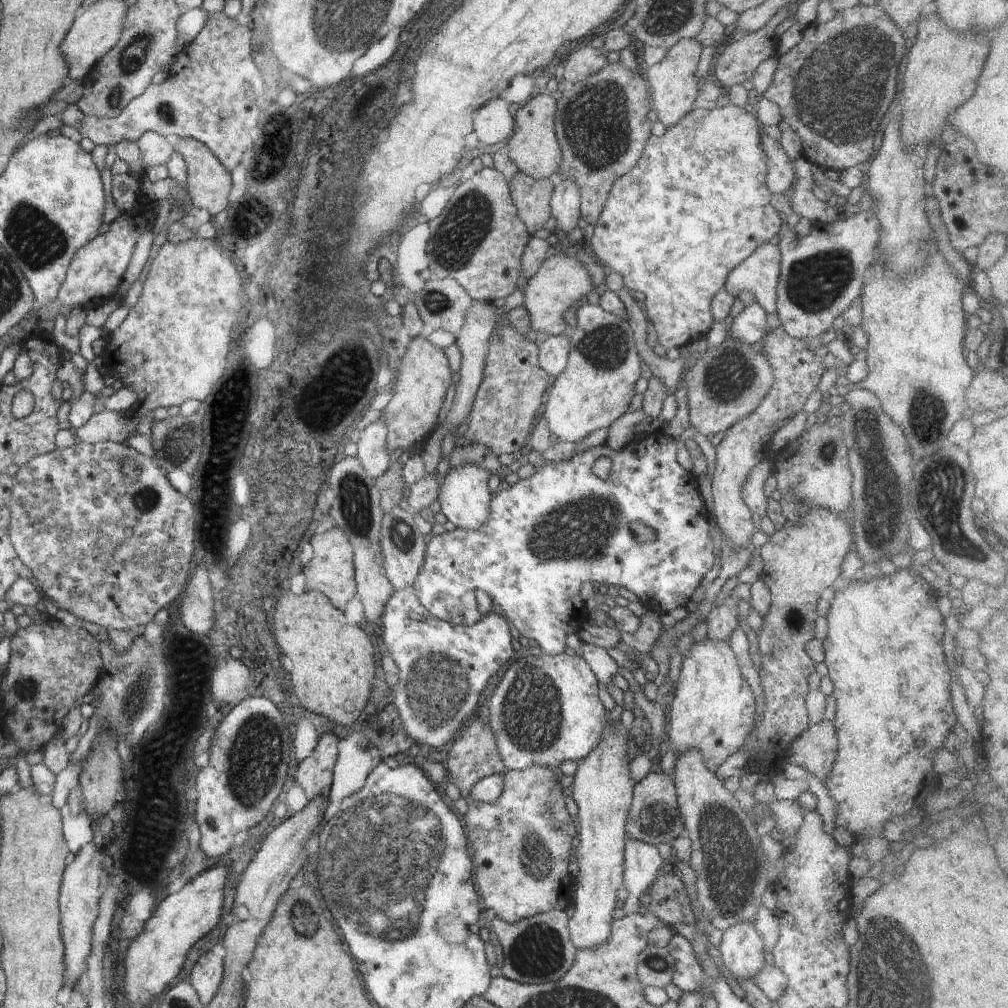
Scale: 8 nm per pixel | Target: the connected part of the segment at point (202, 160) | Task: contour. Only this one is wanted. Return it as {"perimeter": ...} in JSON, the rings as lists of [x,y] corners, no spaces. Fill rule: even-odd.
{"perimeter":[[[190,137],[178,140],[178,150],[187,166],[187,194],[190,204],[199,209],[206,208],[212,218],[228,208],[228,195],[232,190],[231,174],[226,170],[216,155],[202,142]]]}

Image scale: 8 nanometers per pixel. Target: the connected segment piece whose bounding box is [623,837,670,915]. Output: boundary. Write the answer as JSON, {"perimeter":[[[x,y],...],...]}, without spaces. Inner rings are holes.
{"perimeter":[[[627,837],[625,841],[624,887],[629,892],[625,902],[627,915],[638,913],[640,897],[646,888],[670,865],[660,857],[658,849],[650,843]]]}

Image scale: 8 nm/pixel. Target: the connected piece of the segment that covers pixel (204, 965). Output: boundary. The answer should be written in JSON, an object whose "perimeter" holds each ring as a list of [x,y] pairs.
{"perimeter":[[[216,953],[204,954],[194,964],[190,984],[196,989],[205,1006],[215,997],[223,979],[223,957]]]}

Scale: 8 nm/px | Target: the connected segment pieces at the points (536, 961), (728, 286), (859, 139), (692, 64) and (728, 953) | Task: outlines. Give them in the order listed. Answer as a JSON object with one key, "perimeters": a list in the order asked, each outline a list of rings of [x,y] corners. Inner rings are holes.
{"perimeters":[[[[552,909],[515,923],[498,916],[491,920],[488,925],[496,932],[504,953],[503,976],[527,985],[560,980],[572,968],[577,951],[569,935],[569,919],[565,910]]],[[[761,244],[728,274],[724,289],[734,298],[742,291],[750,292],[768,315],[776,313],[781,256],[778,245]]],[[[858,4],[851,9],[837,11],[832,20],[818,24],[811,24],[802,31],[802,38],[800,42],[783,55],[778,55],[779,62],[774,72],[772,82],[769,84],[766,92],[763,96],[777,104],[780,107],[780,114],[782,121],[786,122],[797,136],[800,136],[802,157],[808,160],[812,164],[816,164],[824,170],[832,169],[836,171],[843,171],[850,167],[855,167],[857,164],[862,164],[871,158],[871,153],[875,147],[874,136],[880,128],[880,122],[882,118],[886,116],[886,110],[888,110],[888,104],[892,102],[894,98],[894,92],[896,92],[896,75],[898,74],[898,64],[902,62],[904,54],[906,54],[906,48],[908,44],[904,42],[900,30],[896,28],[894,21],[878,6],[866,6]]],[[[696,37],[679,40],[667,50],[659,63],[641,69],[650,90],[652,108],[666,128],[673,127],[685,114],[693,110],[699,92],[697,66],[703,47]]],[[[742,921],[723,931],[723,941],[716,950],[721,966],[726,968],[726,976],[740,979],[751,978],[763,969],[764,941],[756,931],[755,922]]]]}

